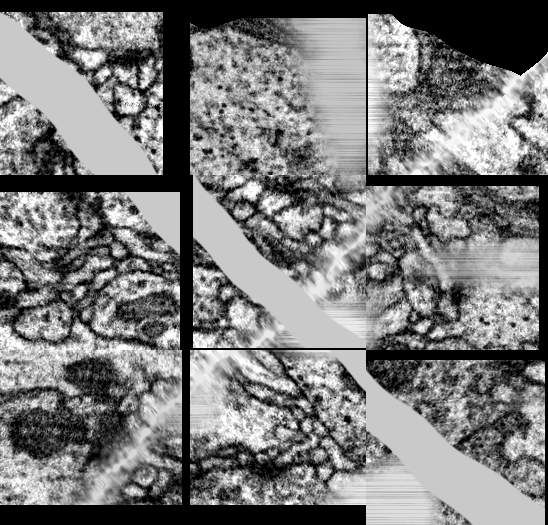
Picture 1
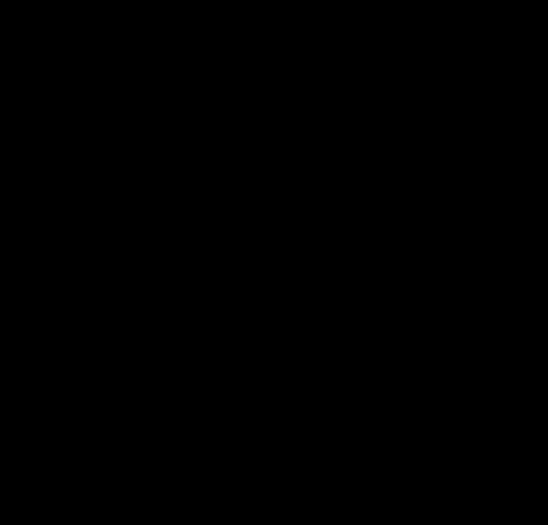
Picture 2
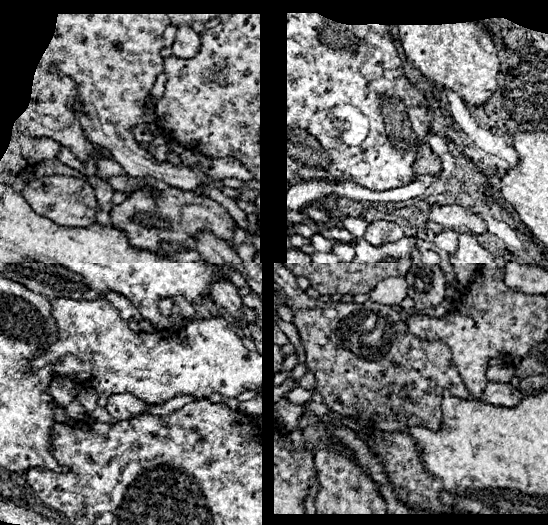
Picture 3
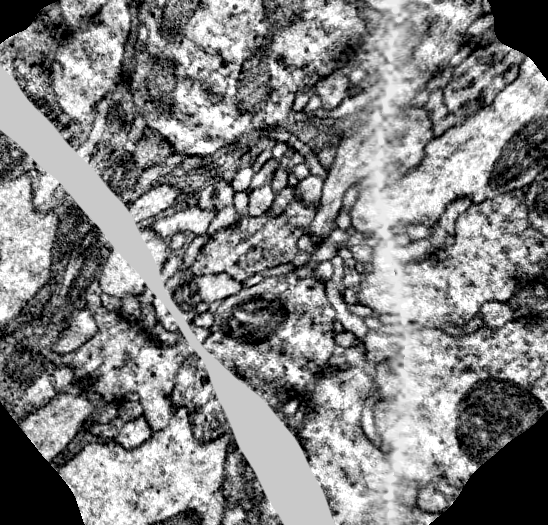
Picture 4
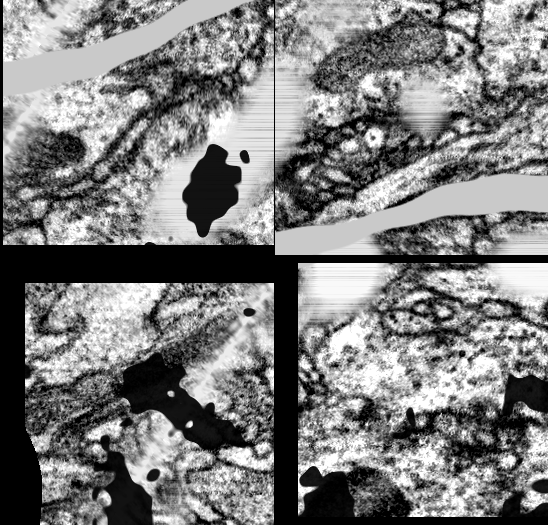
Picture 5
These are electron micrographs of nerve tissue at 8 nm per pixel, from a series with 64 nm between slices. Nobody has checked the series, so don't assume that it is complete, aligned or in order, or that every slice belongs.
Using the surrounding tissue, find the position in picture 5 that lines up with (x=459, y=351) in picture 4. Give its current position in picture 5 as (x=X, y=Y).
(x=375, y=432)

